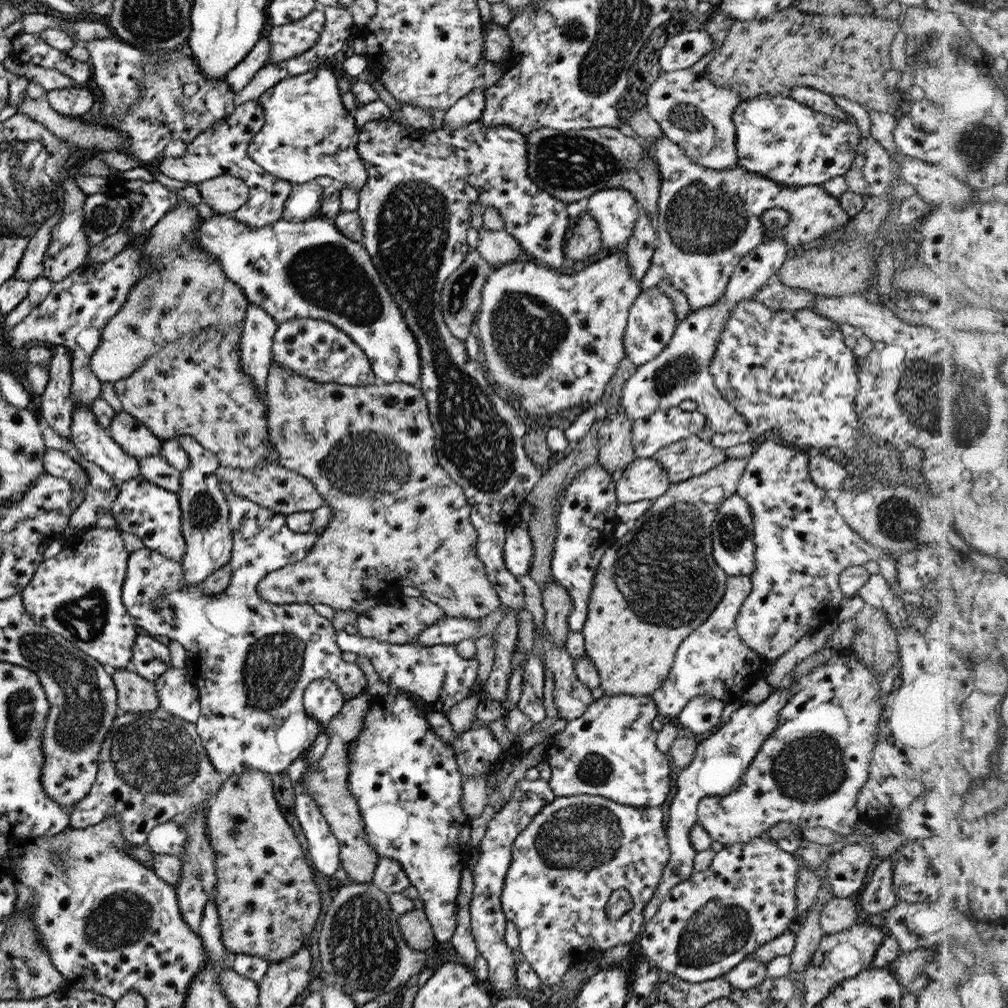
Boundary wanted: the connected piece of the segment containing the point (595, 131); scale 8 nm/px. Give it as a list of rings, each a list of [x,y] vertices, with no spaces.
[[[611,127],[586,128],[580,131],[538,128],[524,136],[527,148],[527,176],[541,190],[562,203],[587,199],[604,188],[629,191],[635,202],[643,207],[653,224],[660,185],[658,160],[645,153],[642,146],[629,135]]]

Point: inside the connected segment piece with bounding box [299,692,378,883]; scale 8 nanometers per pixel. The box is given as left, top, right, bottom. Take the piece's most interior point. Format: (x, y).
(326, 781)

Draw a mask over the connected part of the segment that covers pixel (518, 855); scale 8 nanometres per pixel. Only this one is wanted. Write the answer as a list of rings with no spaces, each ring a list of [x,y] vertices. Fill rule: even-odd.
[[[575,795],[568,797],[554,797],[549,804],[545,804],[539,812],[533,816],[529,824],[515,837],[511,847],[511,860],[504,876],[503,888],[500,896],[500,907],[504,912],[507,921],[511,921],[516,928],[518,936],[518,952],[529,963],[533,973],[539,978],[539,983],[554,988],[571,964],[587,961],[590,950],[594,948],[608,949],[621,943],[628,943],[641,932],[644,924],[641,911],[652,898],[656,891],[663,867],[668,861],[670,850],[666,835],[666,826],[663,826],[663,812],[659,807],[636,807],[625,804],[617,804],[602,796]],[[625,889],[632,900],[632,905],[627,912],[624,912],[617,920],[608,920],[605,914],[605,905],[609,894],[613,890]]]

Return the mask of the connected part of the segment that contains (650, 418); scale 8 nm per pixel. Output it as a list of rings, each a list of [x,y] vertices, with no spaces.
[[[669,407],[634,420],[630,426],[630,441],[634,458],[649,458],[656,450],[695,436],[706,422],[697,410],[683,411]]]

